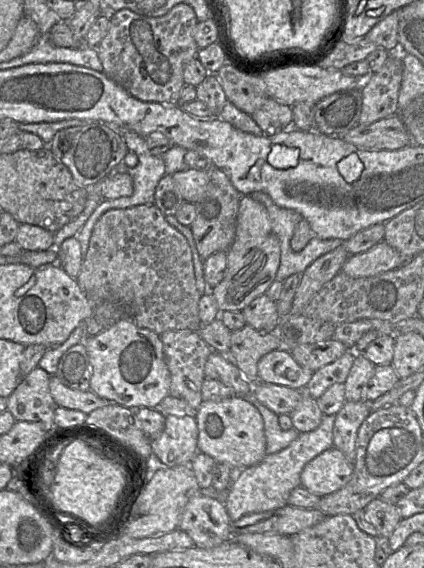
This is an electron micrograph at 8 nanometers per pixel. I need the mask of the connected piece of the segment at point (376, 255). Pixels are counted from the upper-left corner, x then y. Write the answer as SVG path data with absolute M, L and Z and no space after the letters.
M385 241L366 252L350 255L341 272L353 278L372 277L404 264L403 257Z

